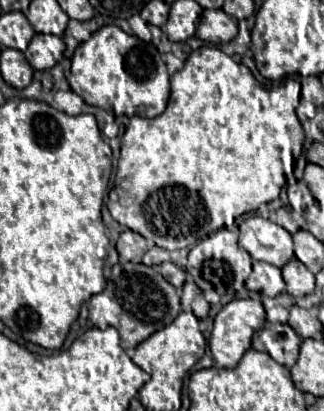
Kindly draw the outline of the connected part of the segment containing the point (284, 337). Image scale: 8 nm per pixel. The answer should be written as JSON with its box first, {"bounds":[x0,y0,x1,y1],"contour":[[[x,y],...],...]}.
{"bounds":[252,323,302,367],"contour":[[[266,323],[260,331],[252,337],[252,347],[258,351],[266,351],[276,363],[284,367],[292,367],[298,359],[302,339],[290,325],[282,323]]]}

